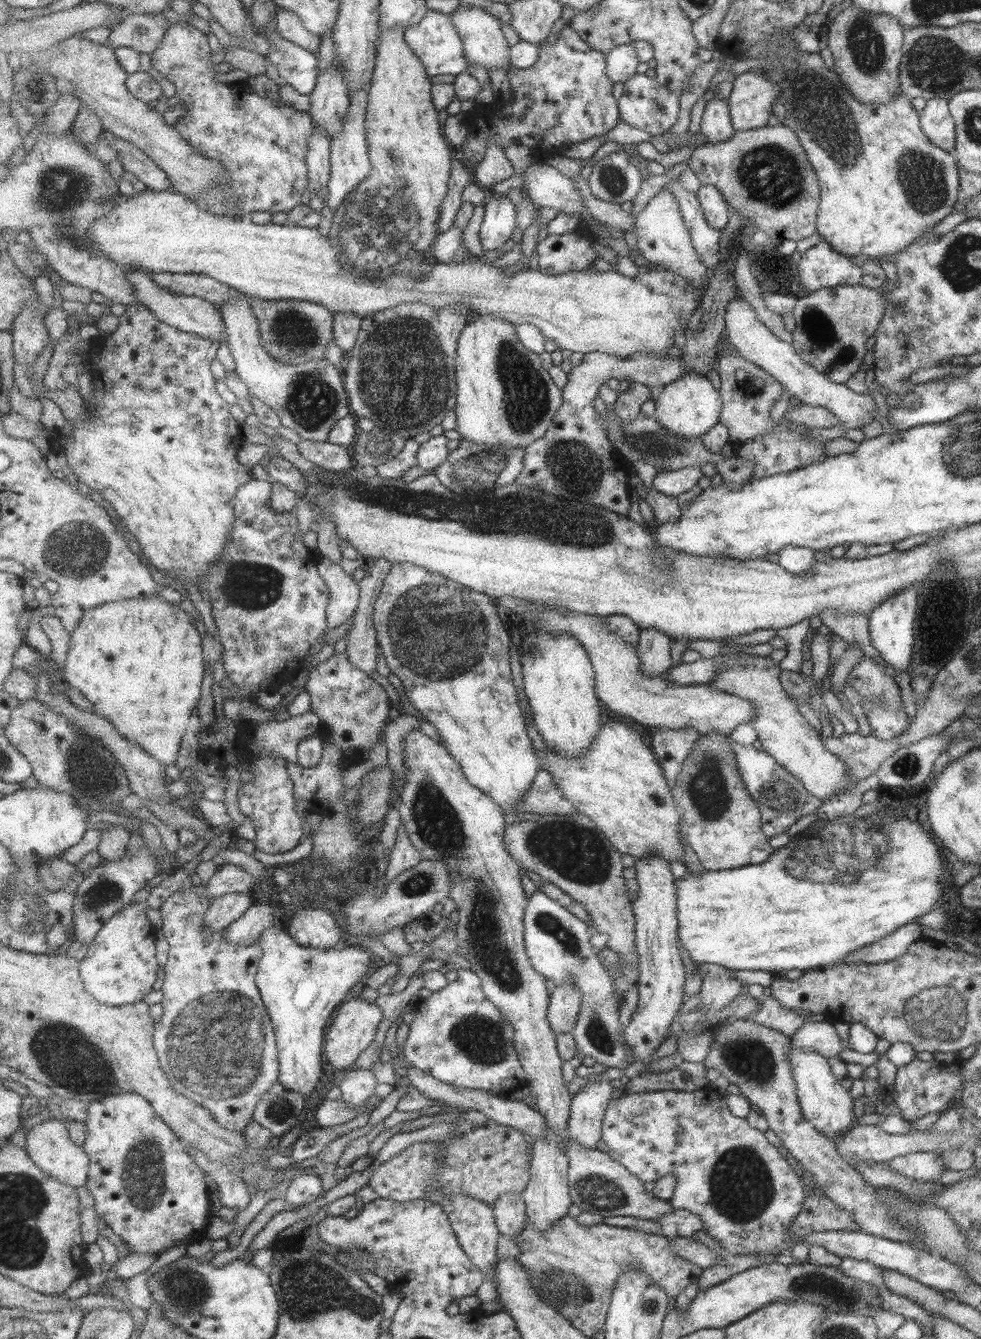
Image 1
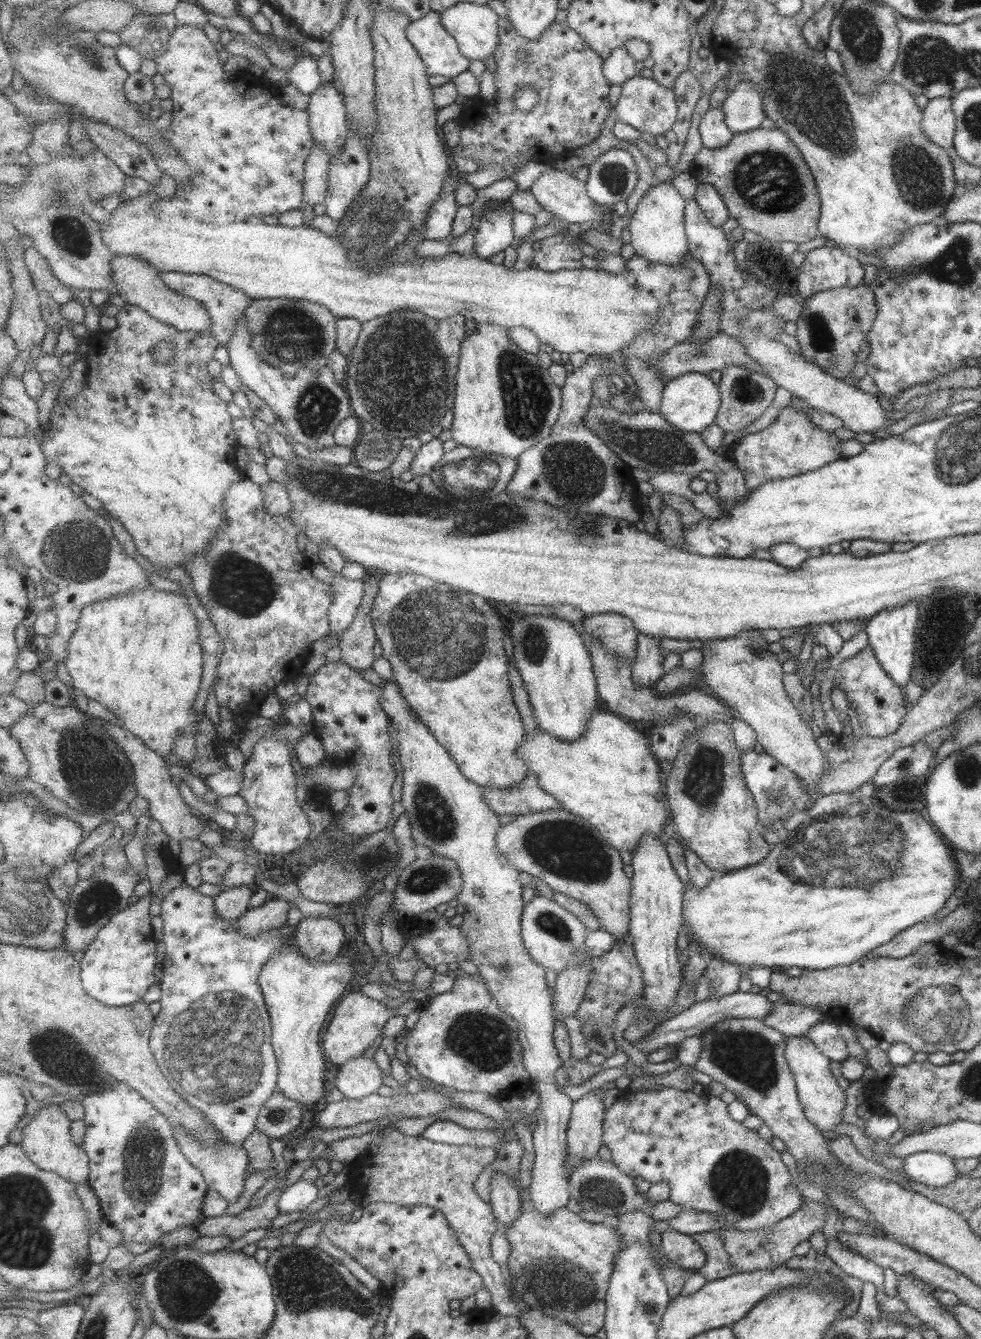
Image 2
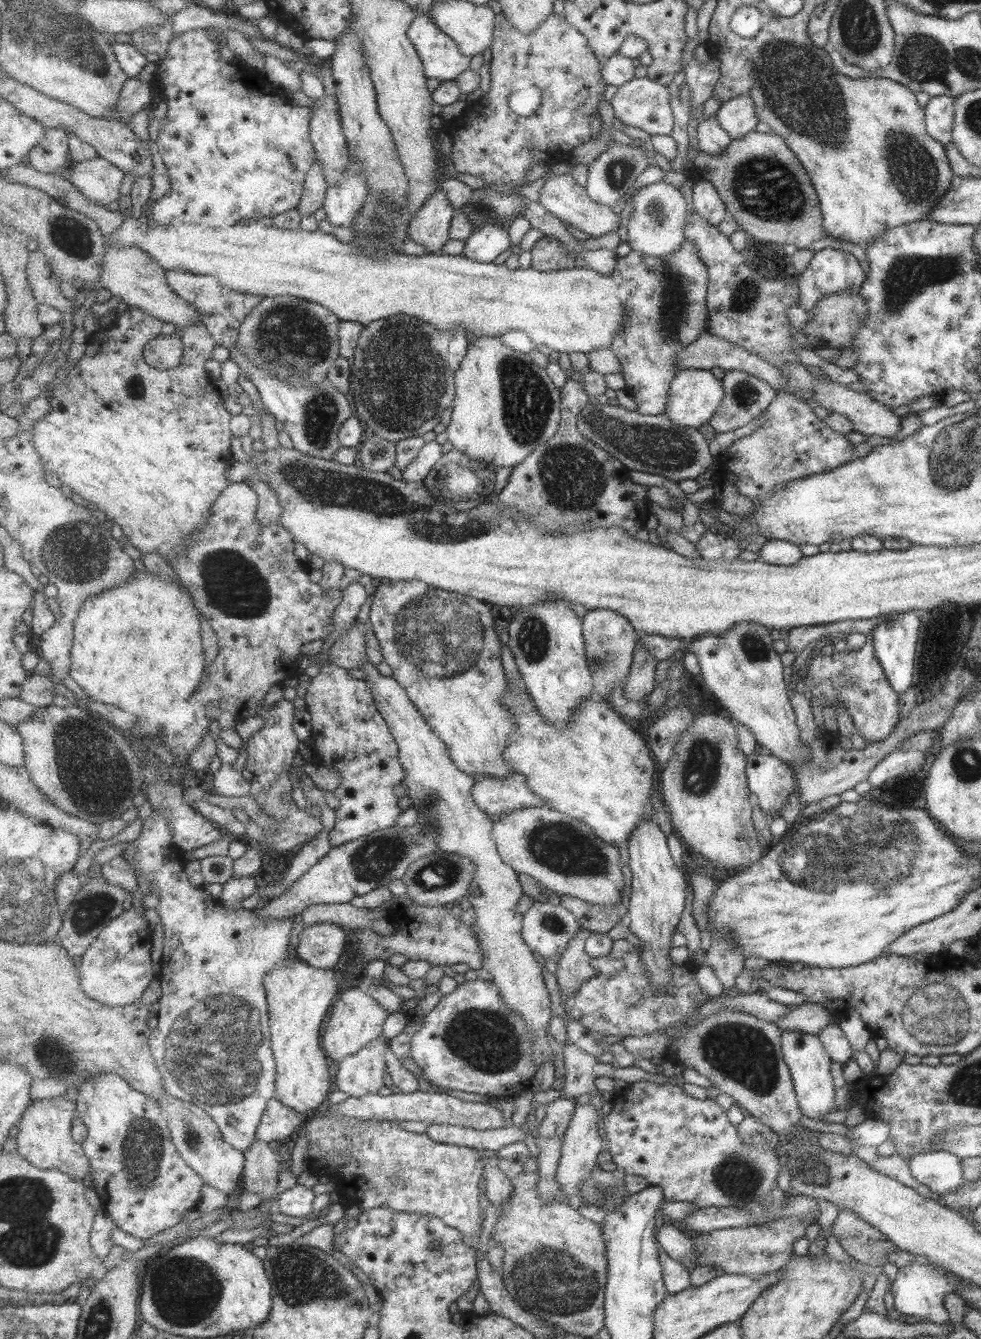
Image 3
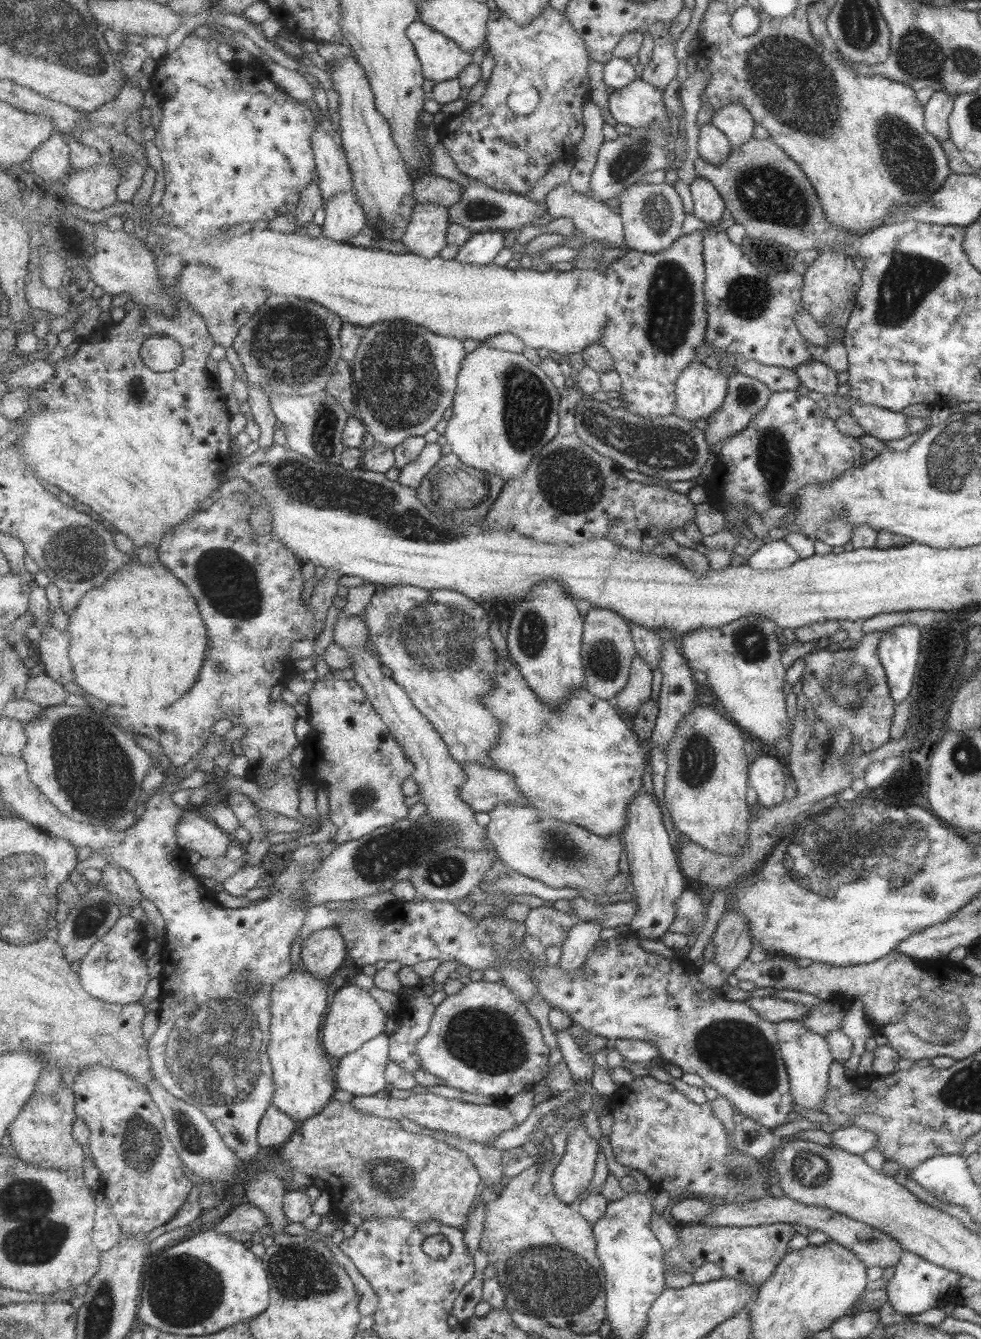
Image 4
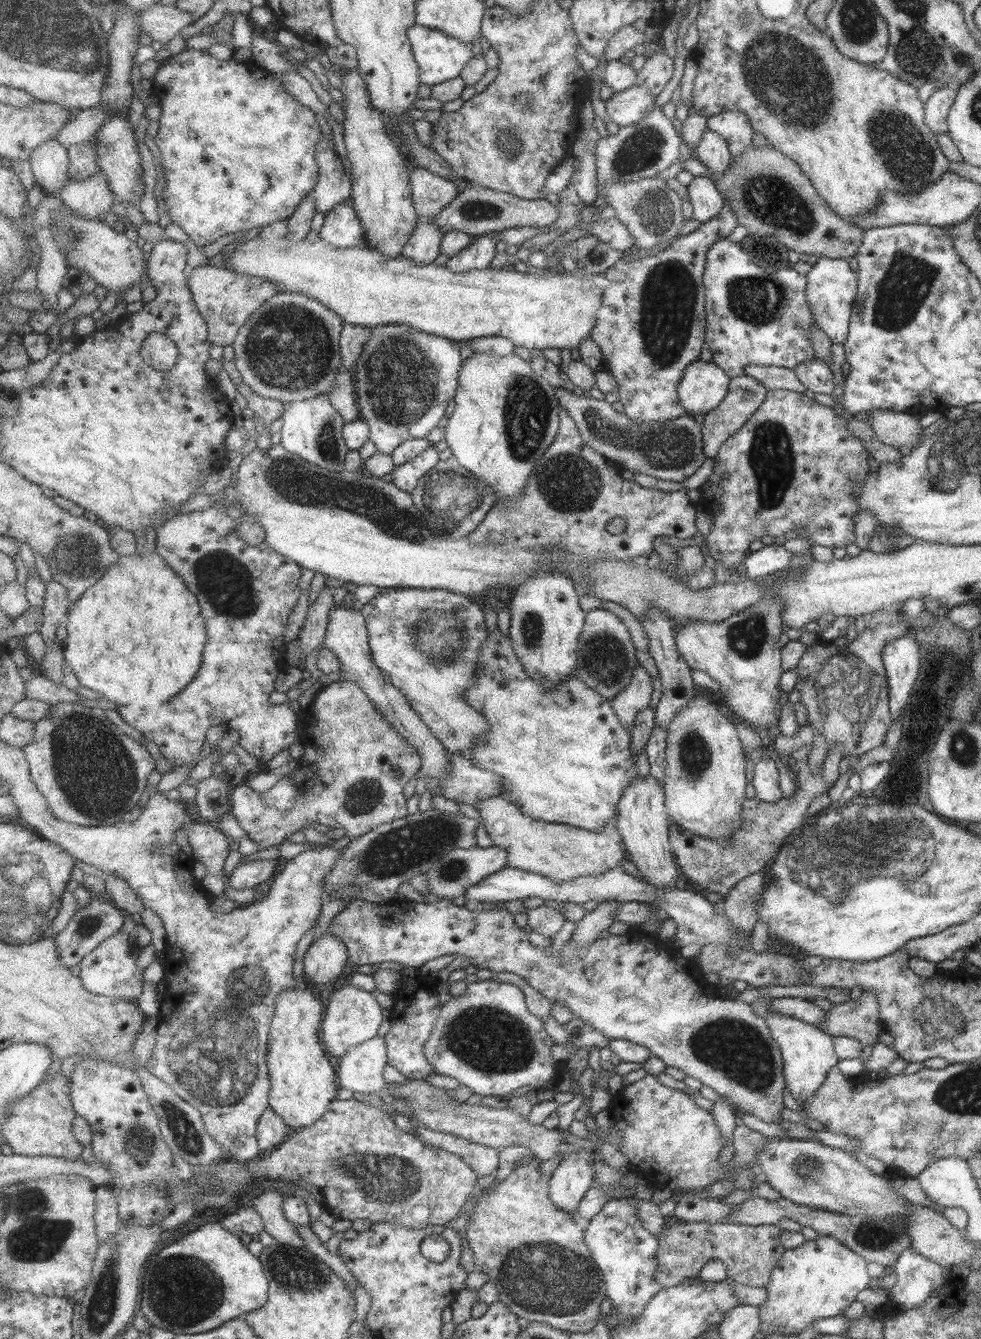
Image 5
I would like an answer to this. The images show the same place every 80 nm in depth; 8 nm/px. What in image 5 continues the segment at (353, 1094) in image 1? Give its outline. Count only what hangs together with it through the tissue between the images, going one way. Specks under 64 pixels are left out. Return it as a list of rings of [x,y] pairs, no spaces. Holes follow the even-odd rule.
[[[378,1035],[351,1047],[337,1066],[339,1085],[352,1093],[380,1095],[387,1088],[383,1070],[388,1064],[388,1048]]]

